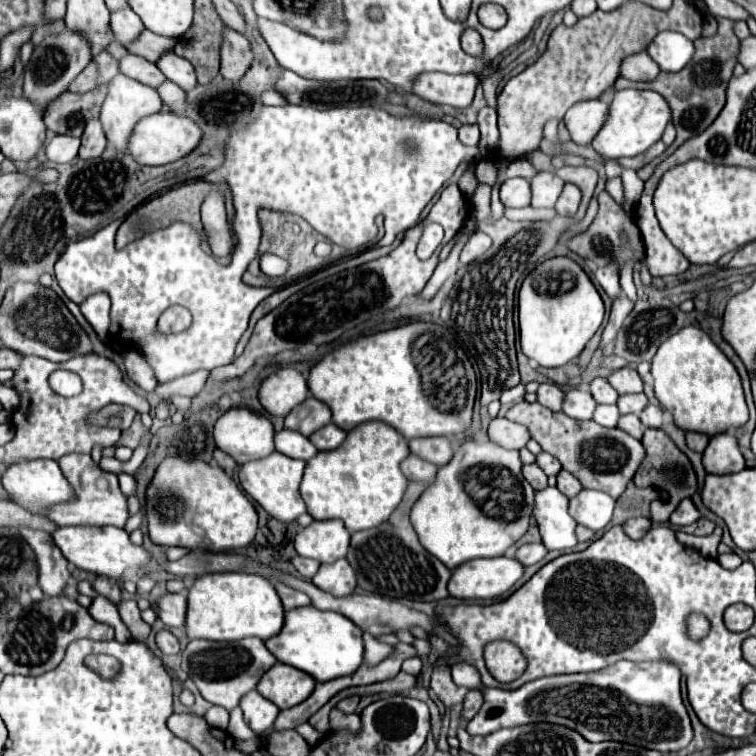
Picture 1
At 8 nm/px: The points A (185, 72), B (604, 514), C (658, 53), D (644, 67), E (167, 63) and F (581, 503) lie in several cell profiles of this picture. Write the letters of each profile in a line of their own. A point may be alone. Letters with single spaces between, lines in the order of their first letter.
A E
B F
C
D

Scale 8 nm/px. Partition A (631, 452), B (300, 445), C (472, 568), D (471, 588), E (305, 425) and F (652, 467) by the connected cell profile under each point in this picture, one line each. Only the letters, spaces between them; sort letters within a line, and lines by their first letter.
A
B
C D
E
F

